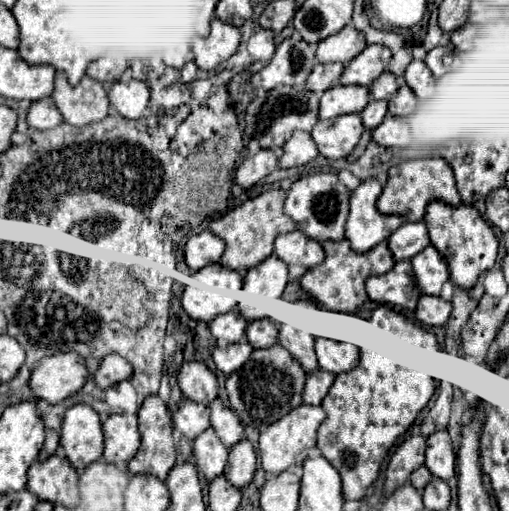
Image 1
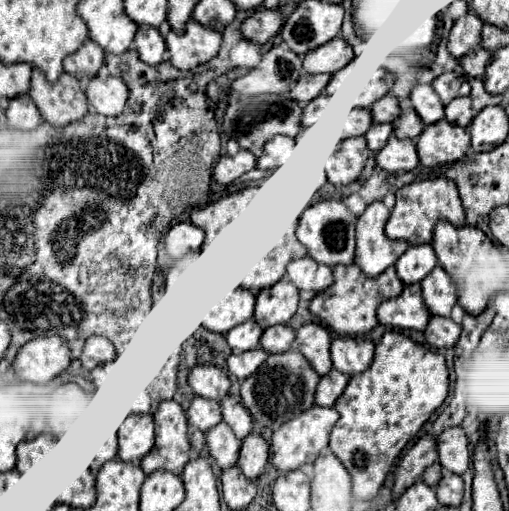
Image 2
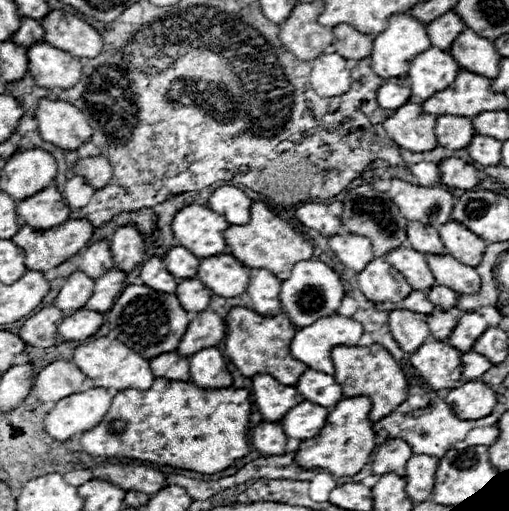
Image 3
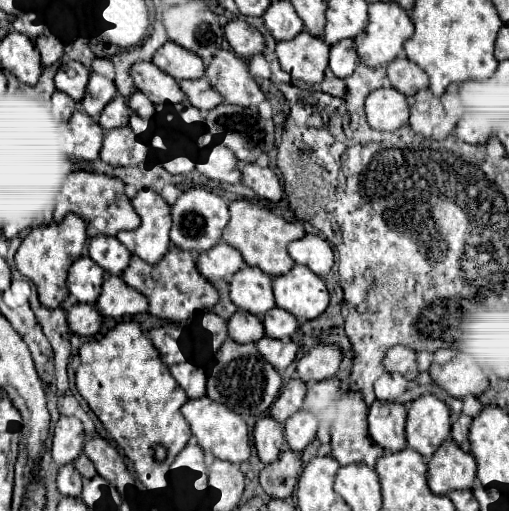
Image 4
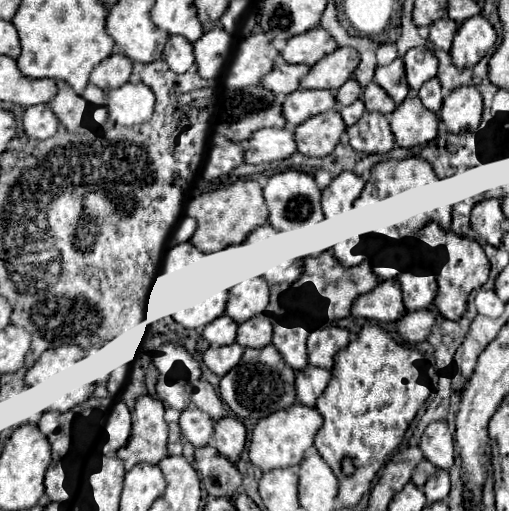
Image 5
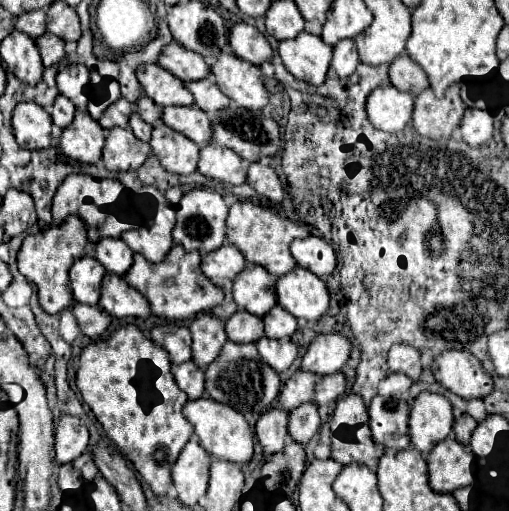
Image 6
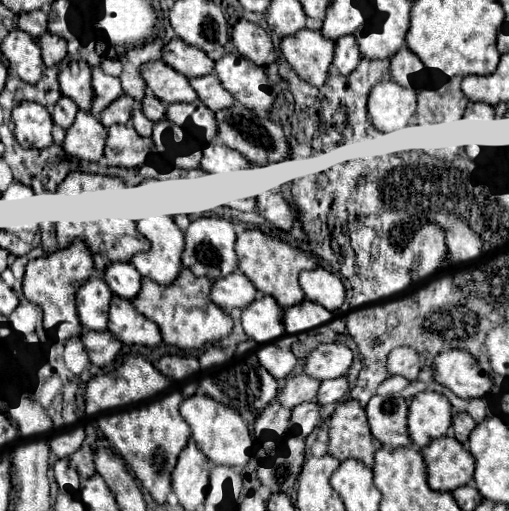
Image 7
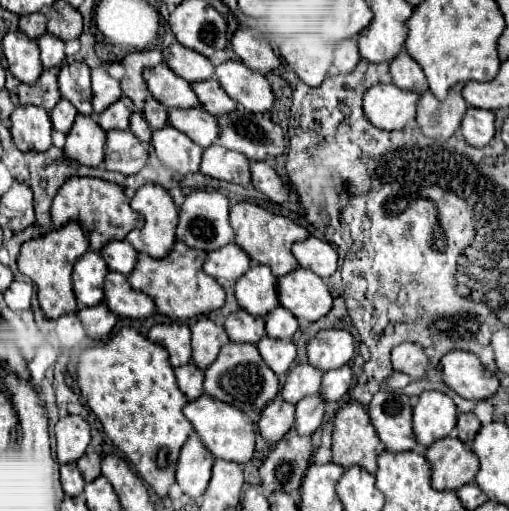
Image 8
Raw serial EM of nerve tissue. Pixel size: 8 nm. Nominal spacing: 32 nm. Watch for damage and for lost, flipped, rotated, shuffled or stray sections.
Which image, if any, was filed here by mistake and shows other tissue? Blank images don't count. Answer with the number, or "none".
none

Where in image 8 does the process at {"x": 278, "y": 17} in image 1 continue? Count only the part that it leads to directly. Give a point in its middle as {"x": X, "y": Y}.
{"x": 253, "y": 47}

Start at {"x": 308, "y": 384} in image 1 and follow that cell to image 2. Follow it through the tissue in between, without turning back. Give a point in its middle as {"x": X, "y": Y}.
{"x": 331, "y": 386}

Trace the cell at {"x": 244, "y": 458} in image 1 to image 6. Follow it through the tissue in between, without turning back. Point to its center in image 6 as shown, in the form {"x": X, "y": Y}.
{"x": 272, "y": 430}

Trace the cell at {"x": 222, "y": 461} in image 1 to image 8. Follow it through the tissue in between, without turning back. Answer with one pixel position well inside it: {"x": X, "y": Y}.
{"x": 310, "y": 412}

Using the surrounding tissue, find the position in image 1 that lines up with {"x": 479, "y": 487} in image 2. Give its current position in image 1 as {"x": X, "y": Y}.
{"x": 465, "y": 493}

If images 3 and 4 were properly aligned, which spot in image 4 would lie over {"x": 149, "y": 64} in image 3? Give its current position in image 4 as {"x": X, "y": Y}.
{"x": 472, "y": 268}

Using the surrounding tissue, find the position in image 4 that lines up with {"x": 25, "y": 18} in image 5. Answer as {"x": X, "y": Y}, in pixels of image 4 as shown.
{"x": 490, "y": 20}

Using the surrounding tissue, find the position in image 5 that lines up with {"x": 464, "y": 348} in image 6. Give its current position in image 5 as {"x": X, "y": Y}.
{"x": 54, "y": 344}

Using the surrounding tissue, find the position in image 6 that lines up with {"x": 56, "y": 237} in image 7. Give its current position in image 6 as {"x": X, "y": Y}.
{"x": 51, "y": 216}

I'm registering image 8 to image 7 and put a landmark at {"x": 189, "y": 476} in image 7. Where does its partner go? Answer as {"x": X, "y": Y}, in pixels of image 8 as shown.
{"x": 191, "y": 469}

